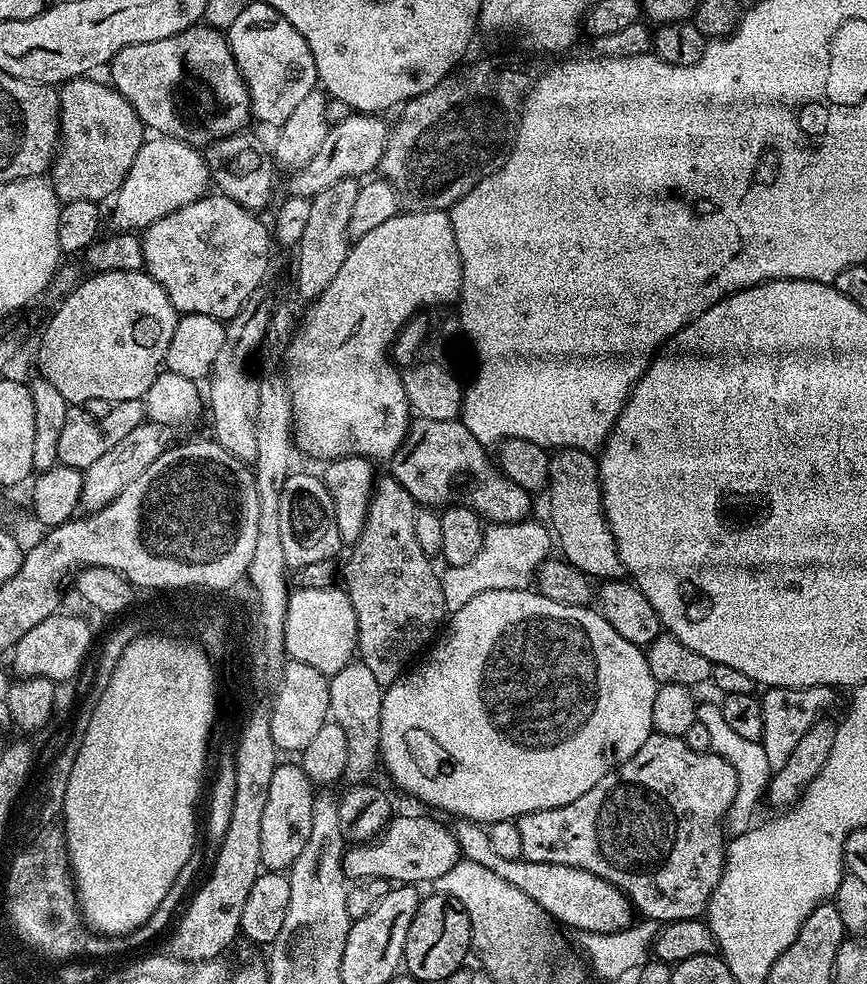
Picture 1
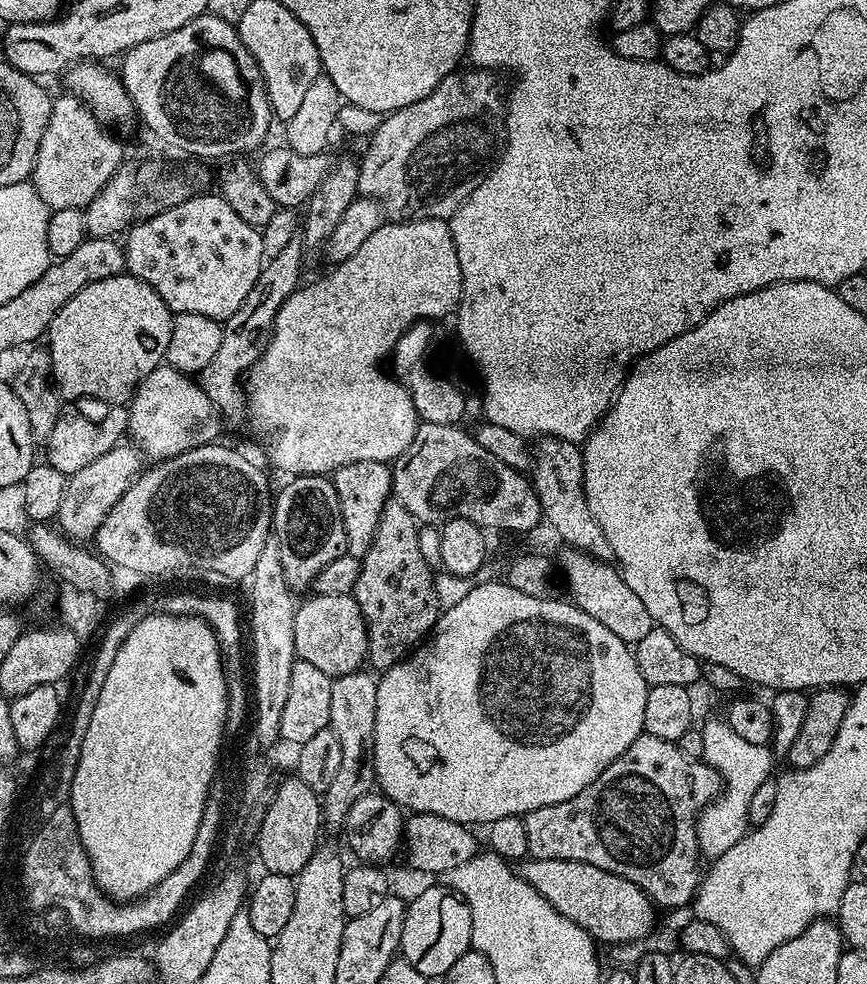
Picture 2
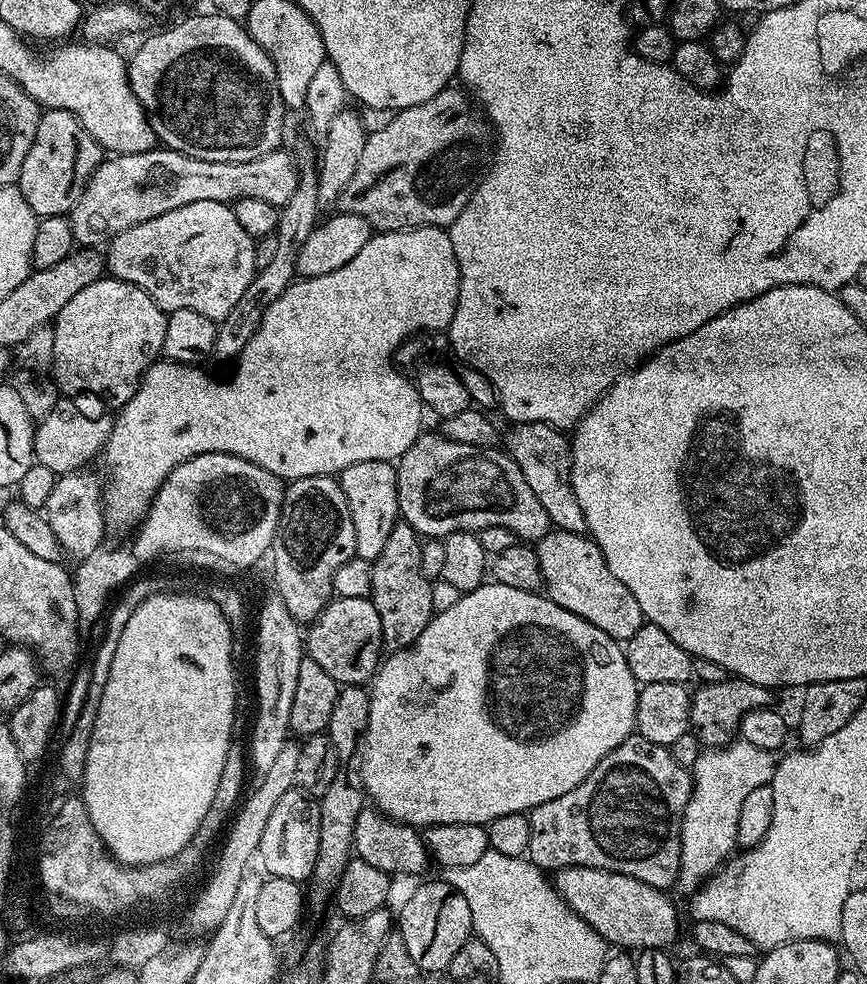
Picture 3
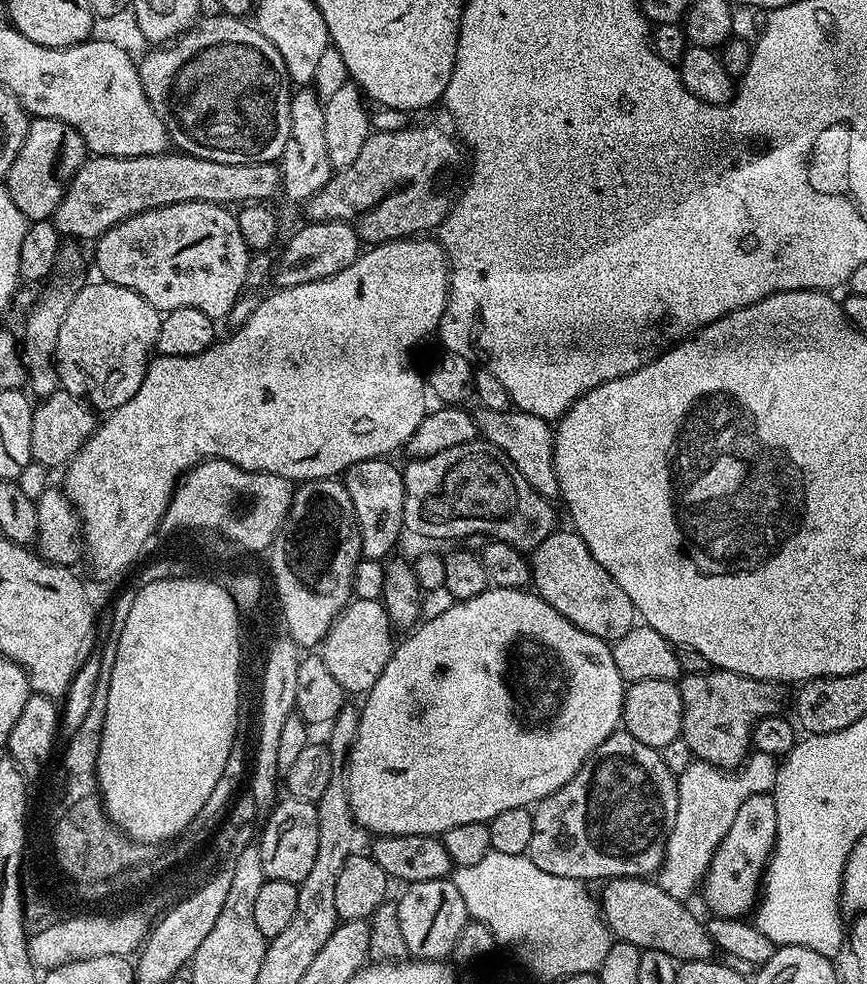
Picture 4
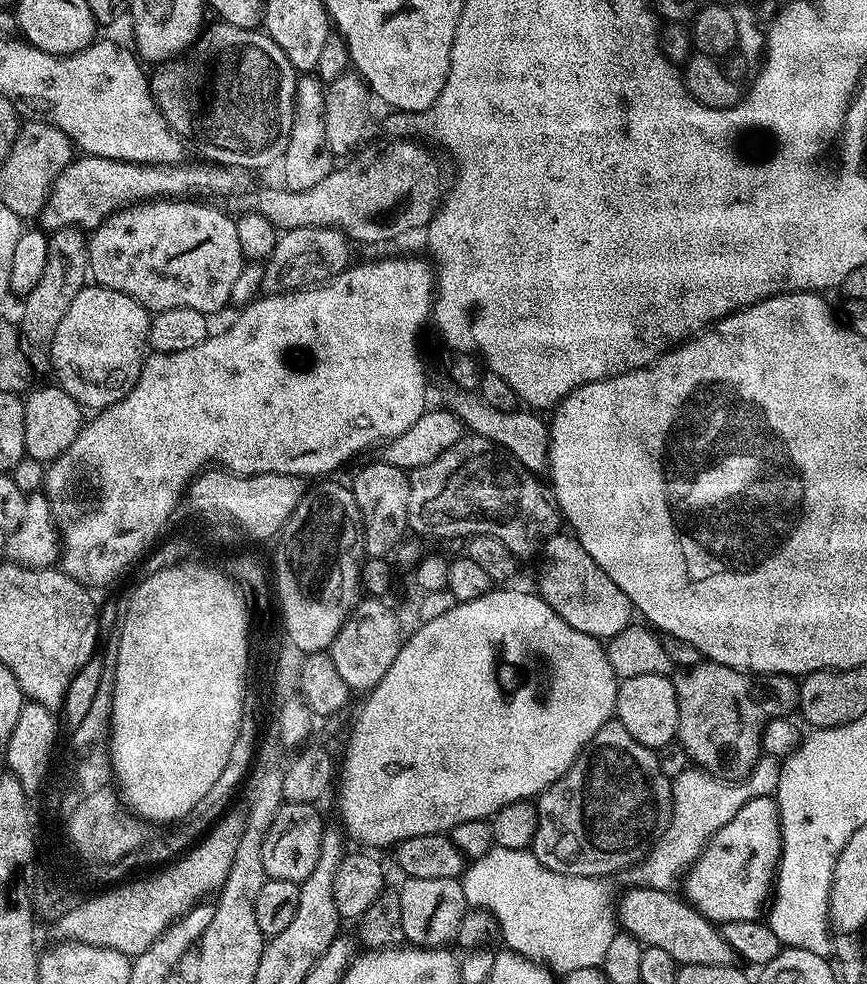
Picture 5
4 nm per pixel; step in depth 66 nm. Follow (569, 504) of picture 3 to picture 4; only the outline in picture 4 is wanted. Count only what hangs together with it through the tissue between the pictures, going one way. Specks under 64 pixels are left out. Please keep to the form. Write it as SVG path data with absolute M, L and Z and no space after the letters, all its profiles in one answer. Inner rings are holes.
M477 407L474 415L476 417L476 431L489 444L495 446L498 450L502 450L506 454L506 458L510 458L510 462L514 462L514 466L518 466L518 470L522 470L522 478L526 478L526 482L530 482L530 486L534 486L534 490L540 496L556 498L560 495L560 487L558 486L558 478L554 470L554 450L556 449L556 441L554 439L554 428L551 423L542 418L538 418L534 414L526 414L519 410L509 411L507 414L503 412L495 412L489 408Z

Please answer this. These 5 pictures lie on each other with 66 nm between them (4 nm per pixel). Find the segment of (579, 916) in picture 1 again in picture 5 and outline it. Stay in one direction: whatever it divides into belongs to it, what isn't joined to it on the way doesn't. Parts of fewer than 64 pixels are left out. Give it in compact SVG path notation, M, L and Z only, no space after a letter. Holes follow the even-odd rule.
M632 886L618 902L619 927L638 938L645 948L666 950L666 954L670 954L677 965L733 967L738 957L730 942L722 938L719 927L693 908L687 899L672 894L663 888Z

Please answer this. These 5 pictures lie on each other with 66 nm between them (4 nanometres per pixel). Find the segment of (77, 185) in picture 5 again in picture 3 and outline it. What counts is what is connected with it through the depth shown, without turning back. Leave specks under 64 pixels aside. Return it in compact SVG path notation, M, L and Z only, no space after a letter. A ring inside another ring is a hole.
M163 146L138 154L109 155L101 160L82 198L78 198L72 208L70 219L73 241L85 248L107 245L118 234L122 234L122 230L130 230L130 226L138 226L142 222L150 222L150 218L158 218L158 214L178 210L178 206L190 206L190 202L222 202L231 206L242 198L258 198L258 202L270 202L270 206L279 210L290 202L290 196L294 194L300 177L300 173L296 171L293 153L284 151L262 154L262 158L254 158L250 162L206 162L202 158L187 156Z

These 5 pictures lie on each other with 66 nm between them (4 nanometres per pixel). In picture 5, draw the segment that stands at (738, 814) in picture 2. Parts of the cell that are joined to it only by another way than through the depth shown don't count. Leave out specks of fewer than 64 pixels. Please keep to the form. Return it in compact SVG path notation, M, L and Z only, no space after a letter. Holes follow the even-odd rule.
M761 755L755 770L735 782L719 780L703 768L695 766L690 766L682 774L678 774L678 778L672 781L672 811L668 824L647 856L635 865L635 883L640 886L671 889L672 880L679 881L687 873L690 865L710 842L712 835L722 830L722 826L726 826L726 822L730 822L730 818L734 818L734 814L738 814L738 810L742 810L746 802L763 796L775 797L780 765L781 761L777 757Z

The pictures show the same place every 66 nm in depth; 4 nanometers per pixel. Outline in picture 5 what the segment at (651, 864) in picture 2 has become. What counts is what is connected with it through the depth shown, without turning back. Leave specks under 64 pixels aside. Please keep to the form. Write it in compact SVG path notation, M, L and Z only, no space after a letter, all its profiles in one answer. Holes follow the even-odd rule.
M613 718L606 721L592 741L578 753L570 770L540 793L535 805L538 830L530 851L542 866L567 876L612 878L615 872L639 864L664 833L672 811L672 781L658 770L655 751L630 738L626 726Z

